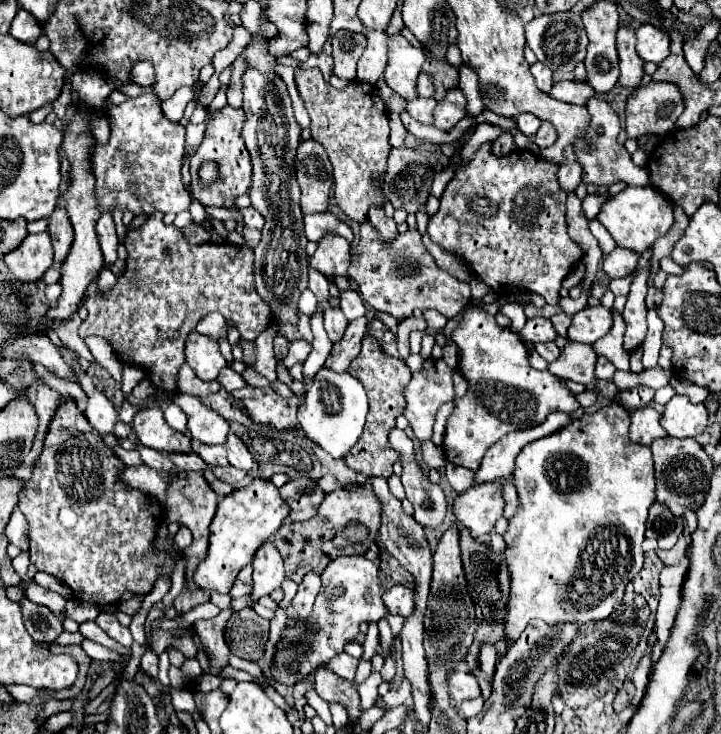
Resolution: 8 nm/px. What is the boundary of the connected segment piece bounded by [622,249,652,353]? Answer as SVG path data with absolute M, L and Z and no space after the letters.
M652 249L644 251L638 263L638 273L634 277L634 283L630 287L628 293L628 303L622 311L624 321L626 321L626 335L624 335L624 349L630 353L634 349L638 349L638 345L644 341L646 337L646 283L648 283L648 275L650 275L650 257L652 257Z

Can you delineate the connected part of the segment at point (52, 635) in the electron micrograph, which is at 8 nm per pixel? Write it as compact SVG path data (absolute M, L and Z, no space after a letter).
M22 601L24 609L24 623L28 633L36 643L52 643L58 639L58 635L64 631L62 623L56 615L44 605L36 605L30 601Z

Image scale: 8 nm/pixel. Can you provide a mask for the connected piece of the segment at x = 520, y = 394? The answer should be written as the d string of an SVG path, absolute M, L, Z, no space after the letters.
M470 307L460 327L454 331L454 343L460 349L460 373L468 381L468 393L456 399L456 409L448 419L444 451L452 465L476 471L488 447L510 431L540 425L554 411L572 413L580 405L572 391L566 389L550 371L536 371L528 361L528 349L518 333L500 327L496 319L480 309Z

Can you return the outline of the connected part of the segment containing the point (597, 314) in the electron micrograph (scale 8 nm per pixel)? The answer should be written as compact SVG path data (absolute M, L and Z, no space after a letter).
M604 305L586 307L572 317L572 325L568 329L568 339L578 343L596 343L602 339L612 327L612 311Z

